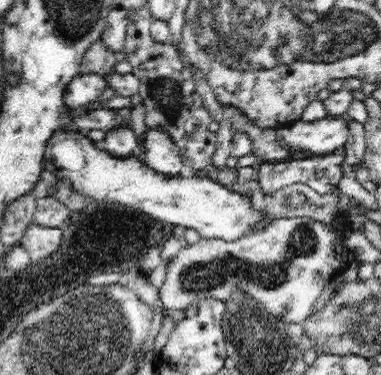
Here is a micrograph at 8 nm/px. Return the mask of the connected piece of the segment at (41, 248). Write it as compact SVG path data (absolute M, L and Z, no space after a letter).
M34 221L25 228L19 245L31 255L31 266L49 257L59 247L62 240L60 228L53 229L37 225Z

